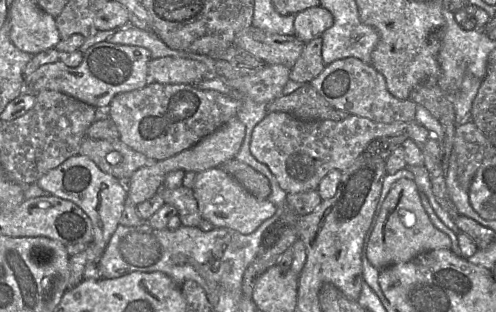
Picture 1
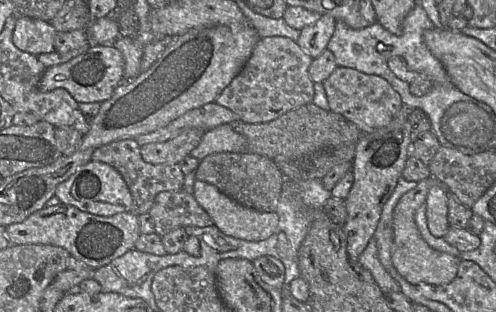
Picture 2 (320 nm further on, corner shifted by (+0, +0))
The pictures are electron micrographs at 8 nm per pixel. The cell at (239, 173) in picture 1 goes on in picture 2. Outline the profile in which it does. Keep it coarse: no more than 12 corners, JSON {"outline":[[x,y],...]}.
{"outline":[[249,152],[200,160],[196,180],[237,203],[276,212],[285,177]]}

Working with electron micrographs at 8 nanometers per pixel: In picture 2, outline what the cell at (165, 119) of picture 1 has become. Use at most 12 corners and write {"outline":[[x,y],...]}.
{"outline":[[187,129],[165,142],[140,146],[144,161],[179,164],[205,131]]}

